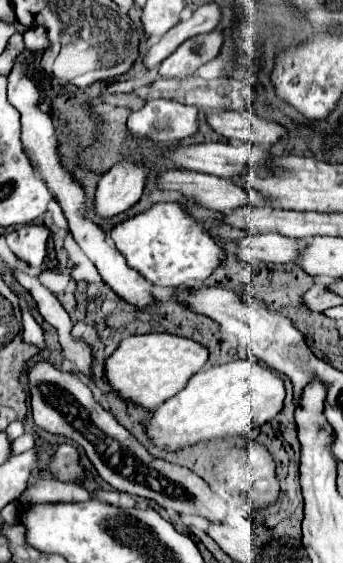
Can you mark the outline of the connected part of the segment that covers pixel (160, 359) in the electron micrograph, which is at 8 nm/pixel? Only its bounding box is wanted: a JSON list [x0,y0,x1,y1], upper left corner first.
[104,334,208,410]

